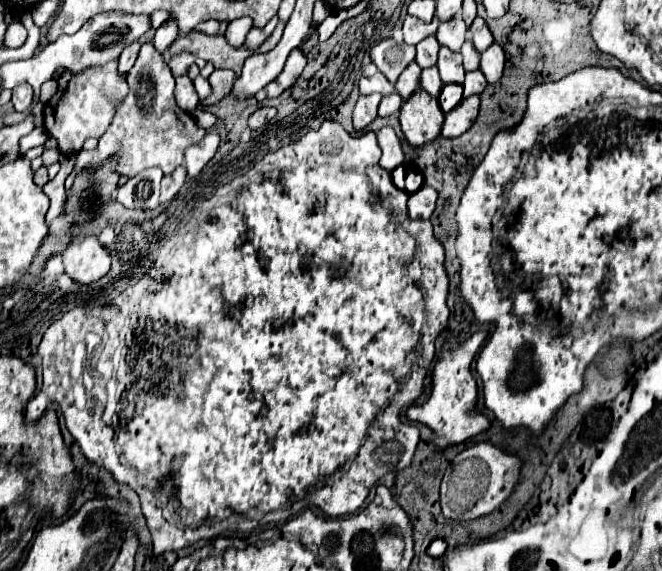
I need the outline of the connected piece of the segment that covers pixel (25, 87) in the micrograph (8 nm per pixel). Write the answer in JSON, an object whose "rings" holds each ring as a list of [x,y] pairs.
{"rings":[[[20,84],[12,90],[12,104],[18,112],[26,110],[32,104],[32,86],[30,84]]]}

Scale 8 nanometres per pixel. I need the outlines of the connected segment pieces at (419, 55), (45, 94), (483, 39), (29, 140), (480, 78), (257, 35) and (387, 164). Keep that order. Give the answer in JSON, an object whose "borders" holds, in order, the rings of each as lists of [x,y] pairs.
{"borders":[[[[428,36],[424,38],[418,46],[416,46],[416,64],[420,68],[432,68],[436,66],[438,62],[438,50],[440,50],[440,44],[436,40],[436,36]]],[[[49,79],[41,86],[40,101],[44,104],[48,103],[50,99],[56,94],[58,90],[58,83],[56,79]]],[[[482,18],[474,20],[474,24],[470,26],[470,32],[472,32],[472,42],[474,42],[476,50],[480,50],[480,52],[484,52],[494,42],[492,32],[490,32],[490,28],[486,26],[486,22]]],[[[34,128],[30,134],[26,134],[26,136],[20,140],[20,154],[26,154],[30,148],[44,144],[46,138],[48,138],[48,134],[46,134],[44,128]]],[[[474,70],[474,72],[466,72],[466,80],[462,86],[464,86],[464,98],[468,98],[472,94],[482,94],[488,82],[480,70]]],[[[274,16],[262,30],[250,30],[248,32],[248,36],[246,36],[246,42],[244,42],[244,48],[246,50],[250,50],[250,52],[254,52],[254,50],[258,50],[262,44],[264,44],[264,40],[270,36],[270,32],[274,30],[274,26],[278,24],[278,16]]],[[[388,126],[382,128],[380,132],[376,132],[376,136],[378,136],[378,144],[382,148],[380,166],[386,168],[386,170],[394,170],[394,166],[400,166],[404,162],[404,152],[402,152],[400,138]]]]}

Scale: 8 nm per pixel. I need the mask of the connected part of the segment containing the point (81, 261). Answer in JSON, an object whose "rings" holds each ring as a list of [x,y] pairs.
{"rings":[[[94,236],[72,242],[62,252],[62,260],[66,274],[80,284],[98,282],[110,270],[110,254]]]}

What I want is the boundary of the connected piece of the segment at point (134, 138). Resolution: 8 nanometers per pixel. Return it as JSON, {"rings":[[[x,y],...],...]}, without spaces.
{"rings":[[[152,42],[142,44],[136,64],[130,72],[128,96],[124,98],[122,106],[118,106],[116,116],[108,130],[102,134],[98,148],[90,152],[78,152],[76,166],[66,178],[66,188],[72,186],[76,172],[80,172],[82,168],[98,168],[112,154],[120,156],[118,172],[128,178],[152,166],[162,168],[164,174],[174,172],[184,162],[184,150],[198,144],[206,136],[206,130],[200,128],[188,112],[178,108],[174,98],[174,84],[174,76],[164,56],[154,48]]]}

